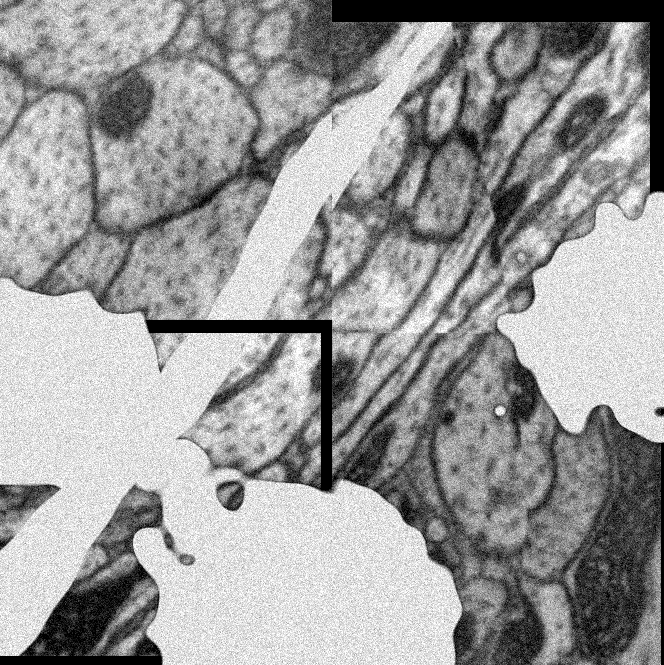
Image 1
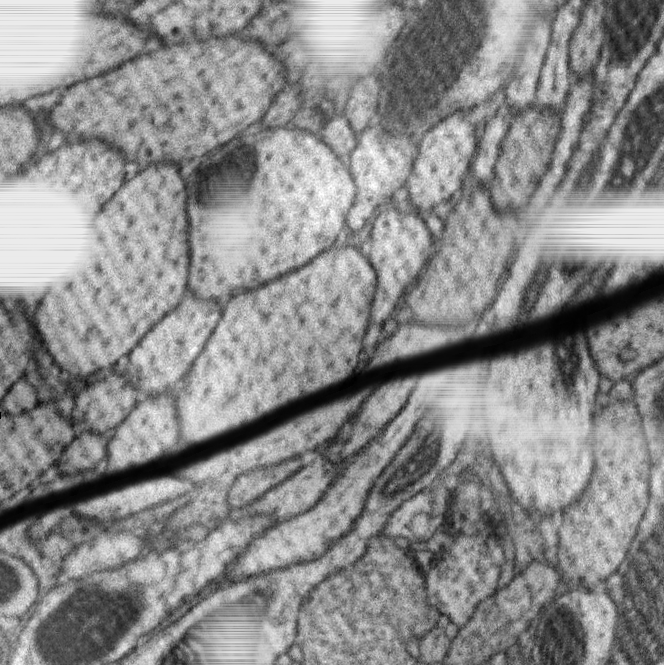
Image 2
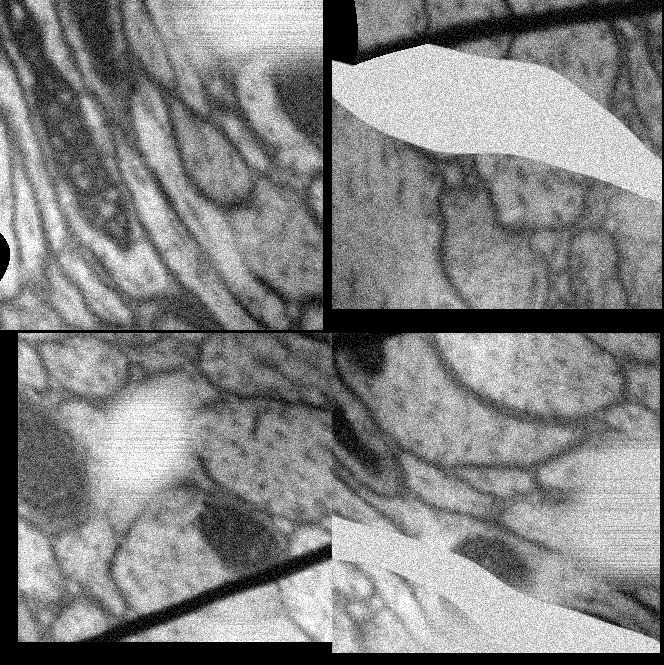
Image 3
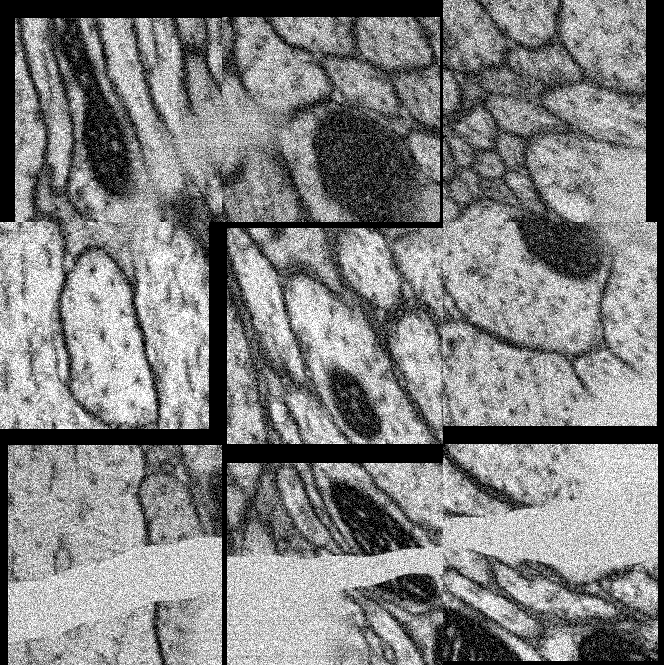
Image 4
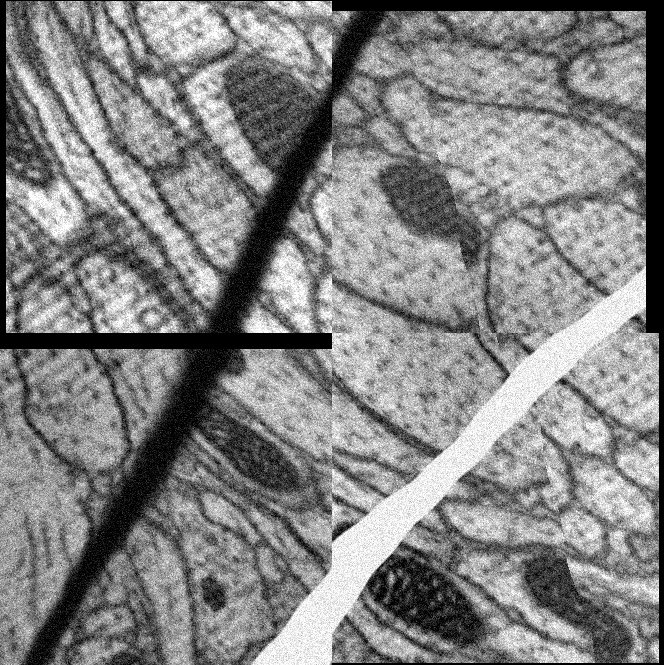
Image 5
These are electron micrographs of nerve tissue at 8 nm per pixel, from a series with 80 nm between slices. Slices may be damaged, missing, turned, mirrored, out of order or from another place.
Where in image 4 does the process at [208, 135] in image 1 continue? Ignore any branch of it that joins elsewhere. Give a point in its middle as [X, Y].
[528, 266]

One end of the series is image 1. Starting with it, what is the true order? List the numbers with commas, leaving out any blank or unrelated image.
1, 2, 3, 5, 4

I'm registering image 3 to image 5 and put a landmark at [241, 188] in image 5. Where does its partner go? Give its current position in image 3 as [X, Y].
[296, 184]

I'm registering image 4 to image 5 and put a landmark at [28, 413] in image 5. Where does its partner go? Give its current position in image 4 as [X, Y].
[64, 375]

